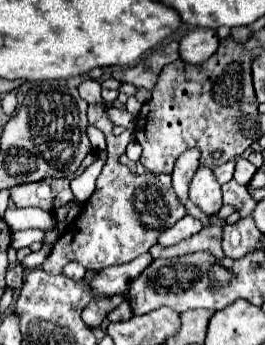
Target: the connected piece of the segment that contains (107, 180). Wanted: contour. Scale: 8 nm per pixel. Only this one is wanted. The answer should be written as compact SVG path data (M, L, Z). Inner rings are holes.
M89 104L89 124L99 128L106 136L107 164L97 178L97 188L93 196L83 204L77 218L71 226L65 228L61 238L55 244L55 250L43 264L43 270L49 274L61 274L61 268L69 260L77 260L87 270L99 272L101 268L129 262L157 244L157 236L181 220L187 210L177 198L171 186L169 174L133 174L127 166L119 164L118 158L125 153L127 145L134 140L132 130L123 134L112 134L113 122L107 118L103 104Z

